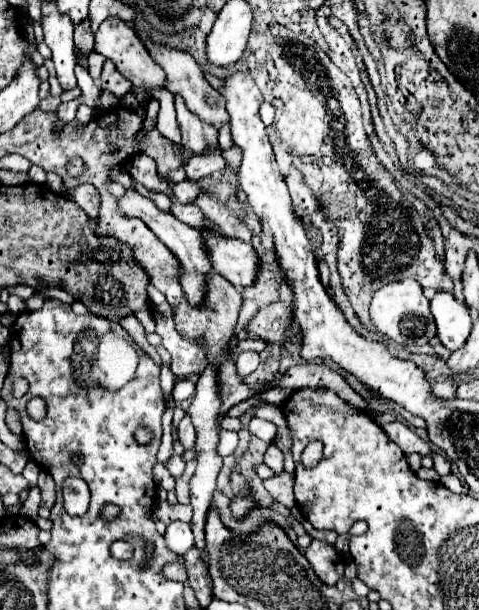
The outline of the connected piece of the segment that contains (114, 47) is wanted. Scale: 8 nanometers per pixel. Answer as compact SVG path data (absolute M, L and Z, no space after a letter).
M107 18L105 22L101 22L99 30L95 32L95 46L91 52L97 52L109 60L113 60L113 64L117 66L117 70L133 82L135 88L159 88L165 82L165 72L151 60L147 48L141 44L141 40L137 38L137 34L133 32L133 28L129 24L125 24L121 18Z

